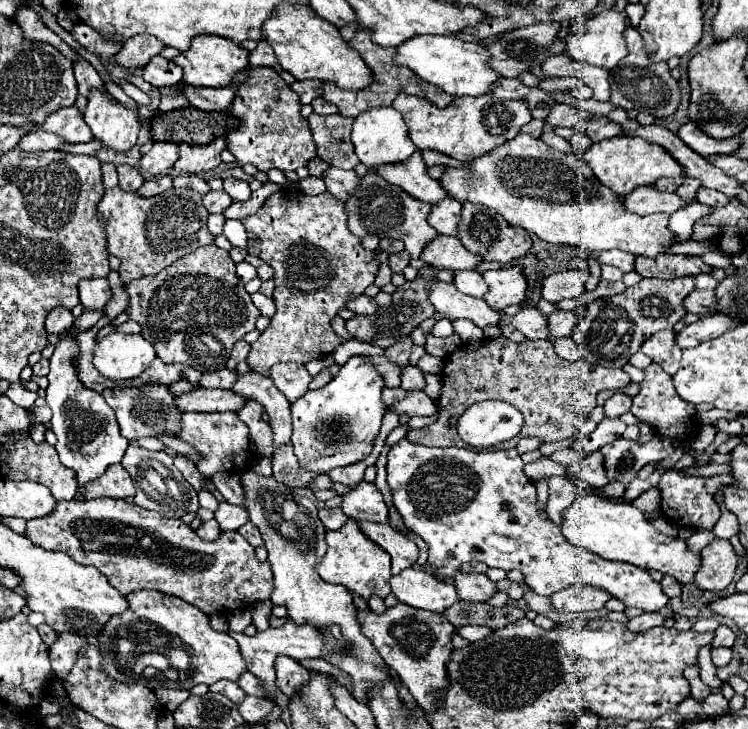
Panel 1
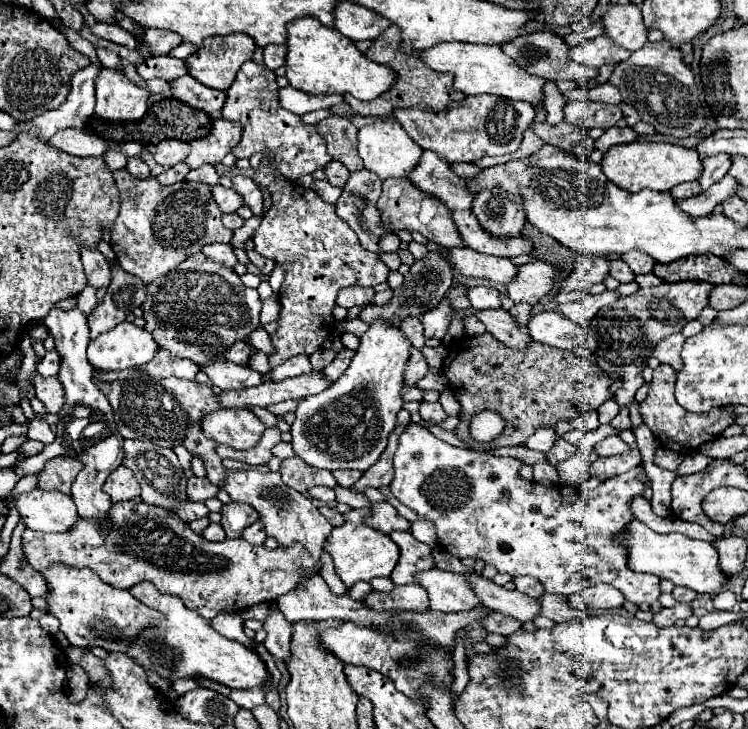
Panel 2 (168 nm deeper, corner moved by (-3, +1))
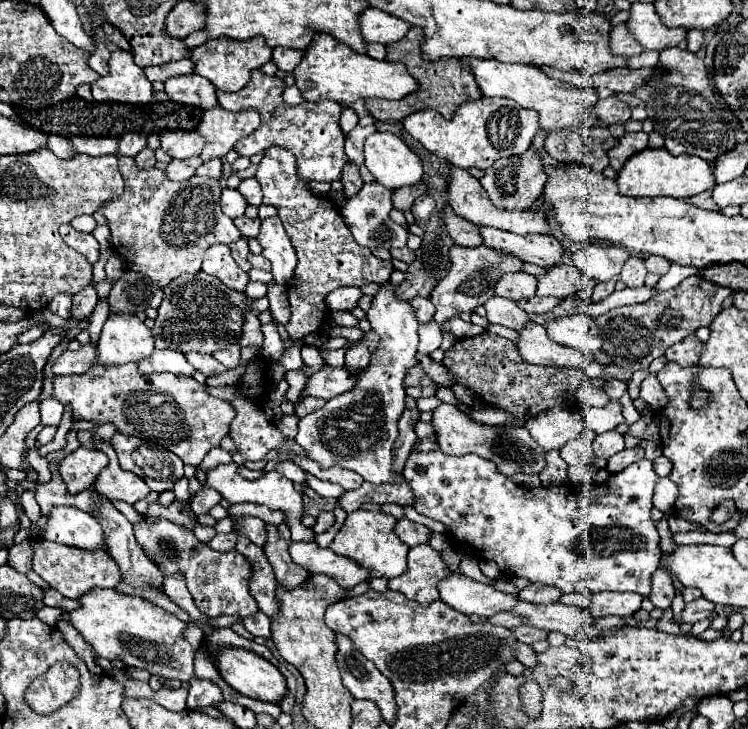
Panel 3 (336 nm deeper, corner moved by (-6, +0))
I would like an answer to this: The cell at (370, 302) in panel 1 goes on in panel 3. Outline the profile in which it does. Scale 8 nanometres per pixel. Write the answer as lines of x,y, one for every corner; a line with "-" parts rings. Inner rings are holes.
354,286
338,288
332,294
328,294
326,304
328,304
330,310
352,310
358,304
360,298
362,298
362,290
360,288
354,288

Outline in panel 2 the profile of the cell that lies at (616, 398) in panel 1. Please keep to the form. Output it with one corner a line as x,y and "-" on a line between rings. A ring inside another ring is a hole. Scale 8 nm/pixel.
677,281
661,283
657,287
641,289
635,295
621,297
617,303
603,307
587,329
585,347
593,353
597,365
607,373
623,373
621,389
615,393
617,405
631,405
635,391
643,385
643,369
651,357
655,345
667,335
681,333
685,323
699,319
699,313
707,307
707,297
713,285
703,281

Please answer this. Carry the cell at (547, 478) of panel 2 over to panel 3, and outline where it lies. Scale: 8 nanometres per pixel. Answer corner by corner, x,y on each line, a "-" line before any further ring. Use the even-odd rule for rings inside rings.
440,404
432,412
432,426
438,434
438,444
446,454
464,456
464,454
478,454
486,460
492,460
498,470
506,476
514,476
518,472
526,474
540,474
546,466
544,450
530,438
526,428
500,428
500,426
482,426
472,422
464,412
460,412
454,404

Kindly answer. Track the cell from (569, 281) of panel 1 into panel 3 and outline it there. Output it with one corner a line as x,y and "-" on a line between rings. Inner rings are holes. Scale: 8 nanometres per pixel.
584,246
574,254
574,264
594,278
596,282
608,282
618,276
622,270
622,262
630,256
622,246

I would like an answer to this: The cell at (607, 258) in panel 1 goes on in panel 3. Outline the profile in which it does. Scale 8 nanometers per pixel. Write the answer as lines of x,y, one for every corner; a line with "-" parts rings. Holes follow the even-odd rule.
644,256
644,264
646,264
646,270
652,272
652,274
666,274
668,268
670,268
670,262
666,262
666,258
658,258
658,256

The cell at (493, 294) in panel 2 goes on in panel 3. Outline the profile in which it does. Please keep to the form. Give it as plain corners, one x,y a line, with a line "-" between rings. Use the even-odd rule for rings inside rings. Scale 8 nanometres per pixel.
492,296
486,304
484,304
486,312
488,312
488,320
490,322
496,322
496,324
502,324
506,328
512,328
512,330
520,330
530,318
528,314
518,308
518,304
510,298
502,298
502,296

